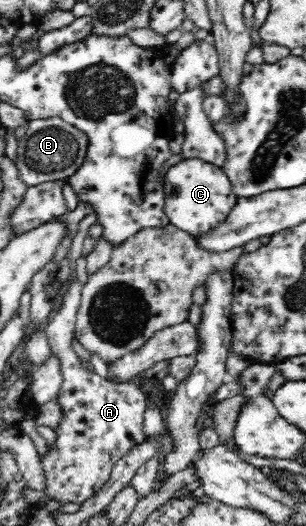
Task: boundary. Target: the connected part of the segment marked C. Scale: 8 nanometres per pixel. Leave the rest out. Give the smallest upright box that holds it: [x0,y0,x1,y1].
[164,158,239,238]

